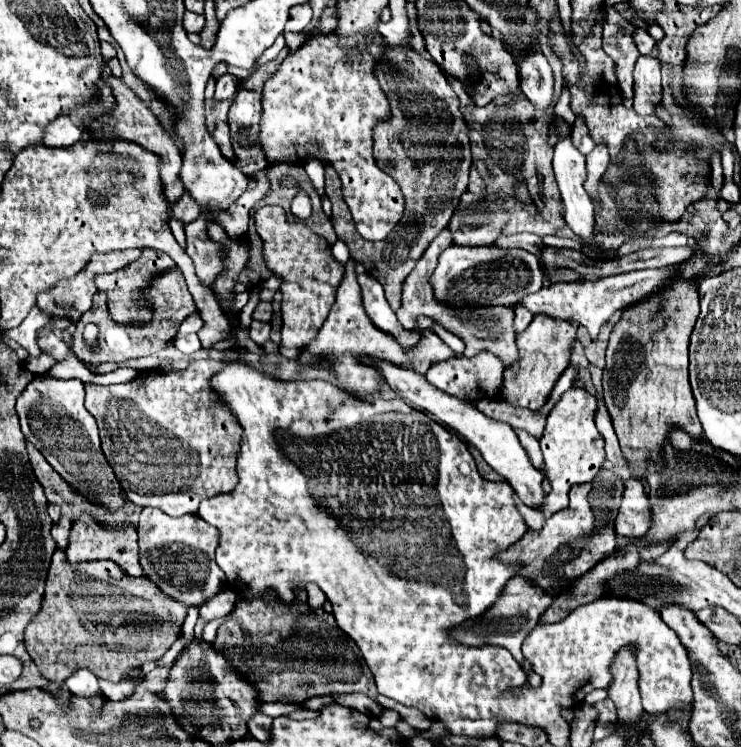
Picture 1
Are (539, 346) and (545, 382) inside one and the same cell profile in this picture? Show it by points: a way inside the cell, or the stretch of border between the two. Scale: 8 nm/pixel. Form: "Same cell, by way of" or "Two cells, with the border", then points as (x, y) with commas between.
Same cell, by way of (549, 354), (551, 367)

